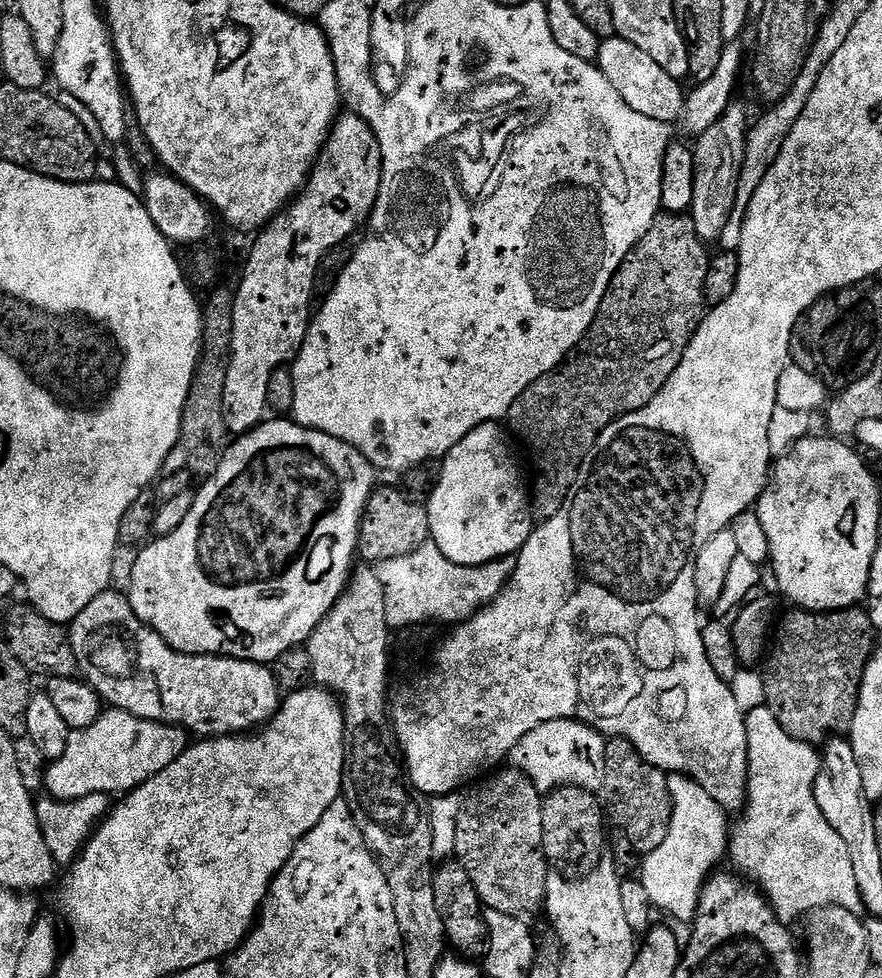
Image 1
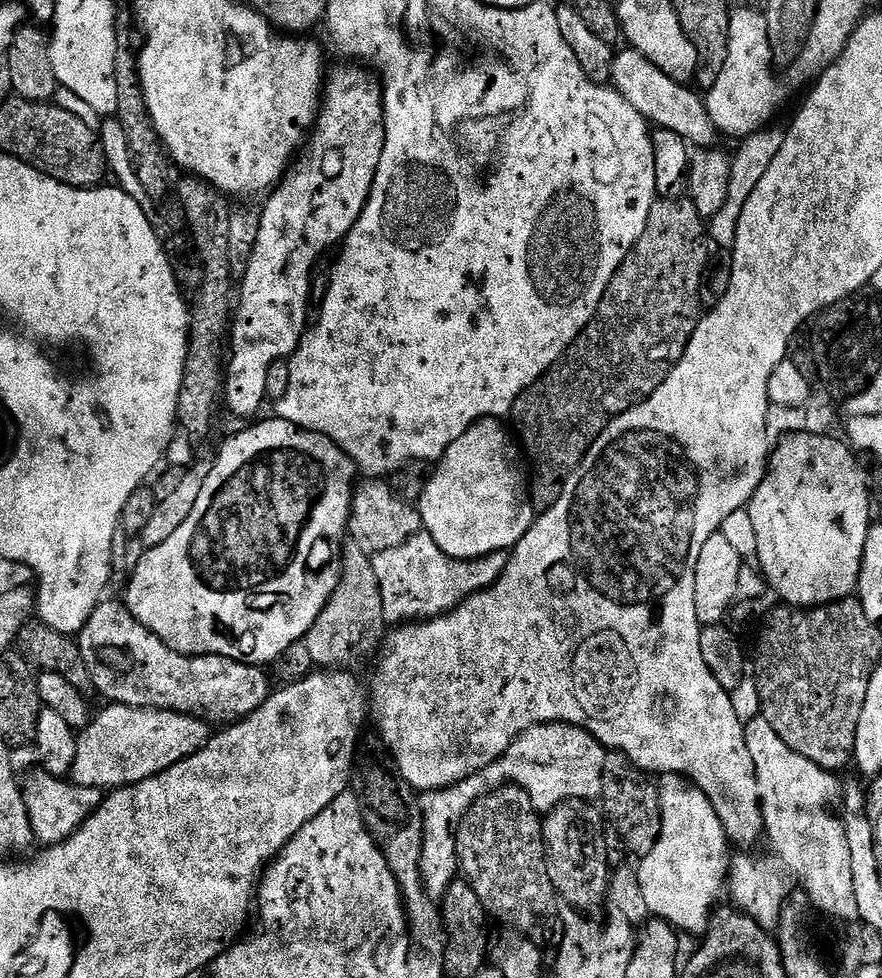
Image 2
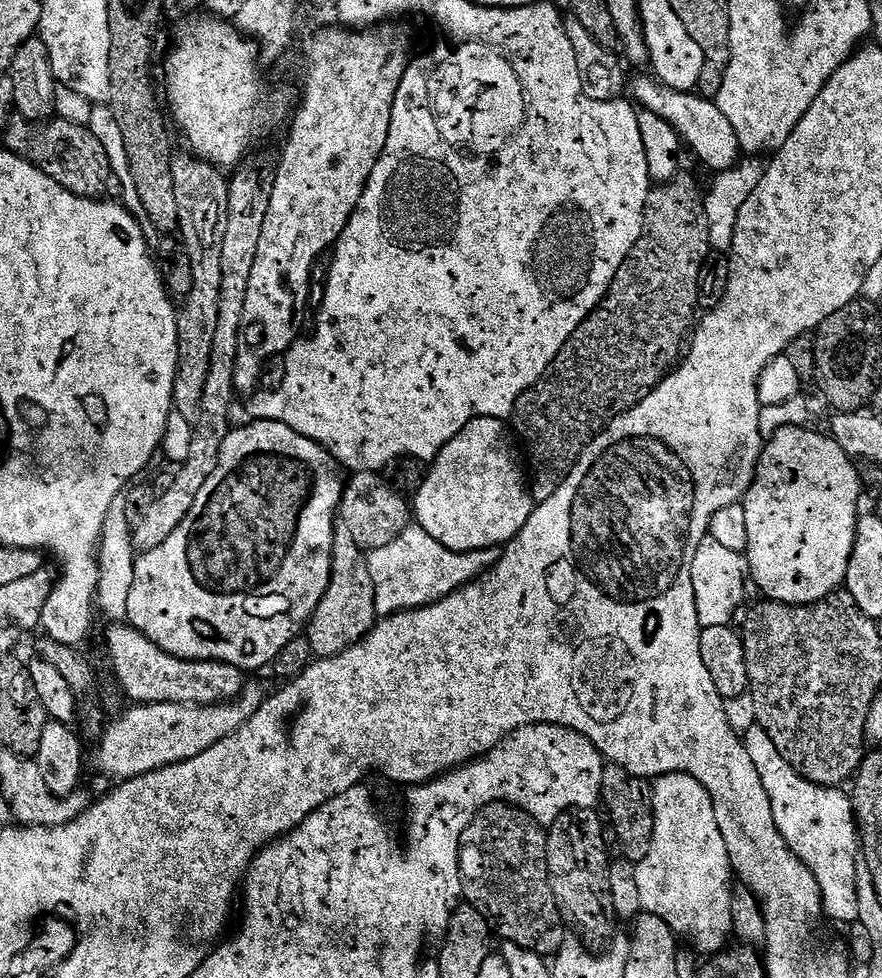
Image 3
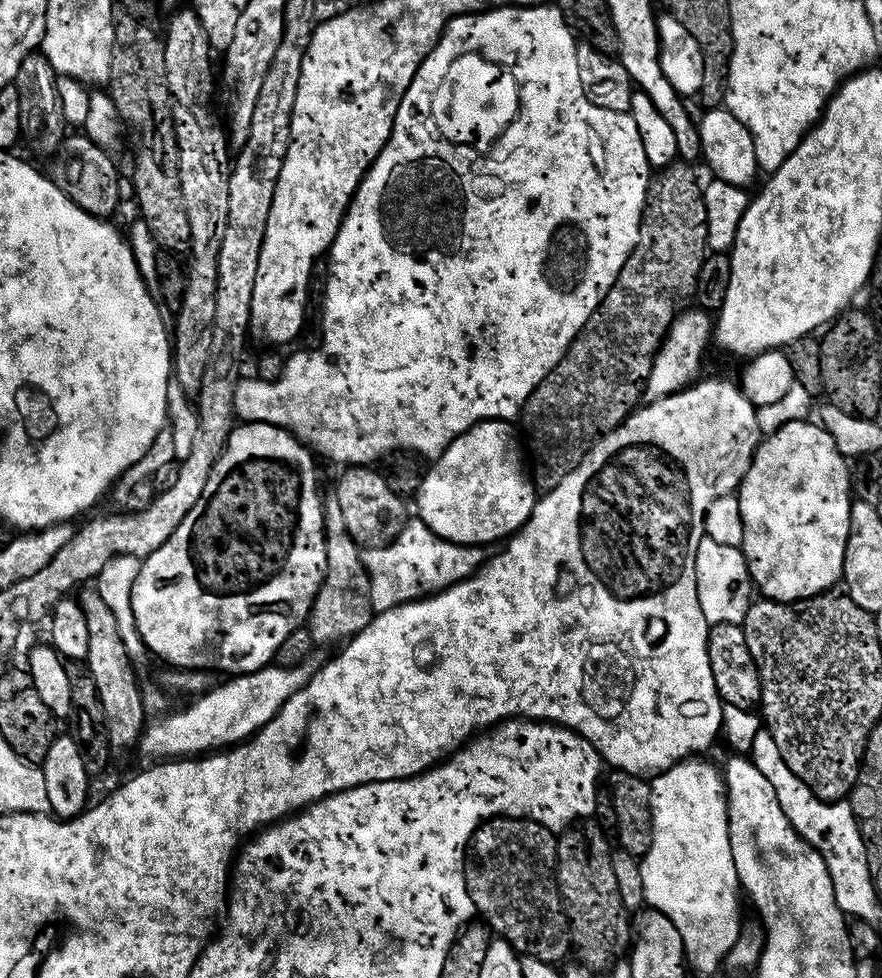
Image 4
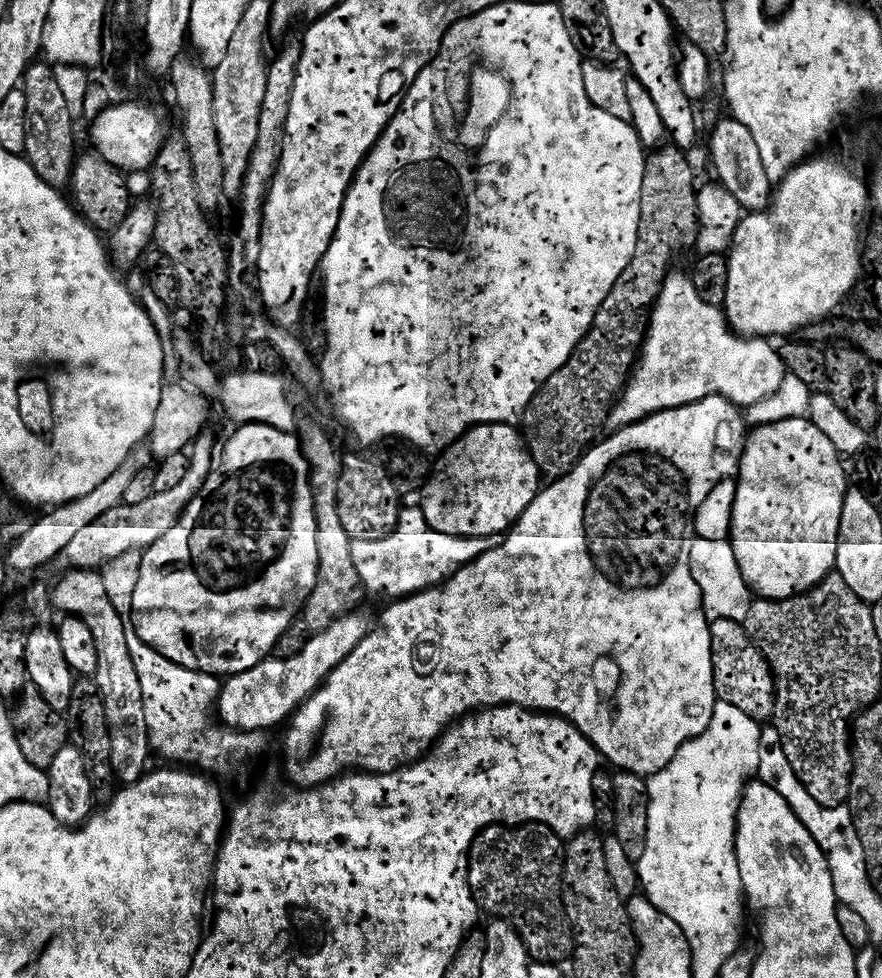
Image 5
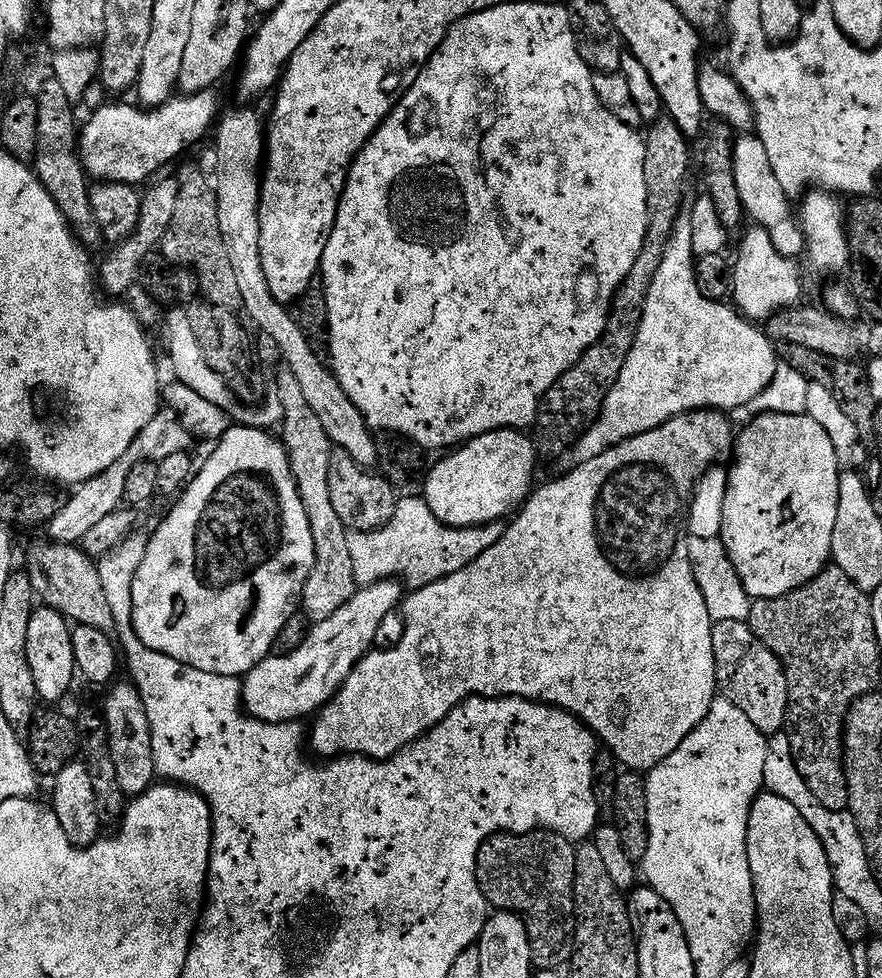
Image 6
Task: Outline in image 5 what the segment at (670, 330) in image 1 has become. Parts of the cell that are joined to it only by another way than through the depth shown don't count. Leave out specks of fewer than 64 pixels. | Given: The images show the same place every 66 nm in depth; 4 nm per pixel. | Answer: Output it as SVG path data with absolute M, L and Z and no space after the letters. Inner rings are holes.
M661 146L644 161L644 177L642 178L642 202L640 203L640 225L638 226L638 246L634 246L634 258L630 258L630 266L622 270L622 278L614 282L614 290L606 294L592 328L582 338L580 345L574 350L572 357L556 374L550 377L534 394L522 421L522 435L528 445L528 453L534 458L541 477L545 481L560 480L569 472L580 457L588 451L590 442L597 439L596 431L608 423L608 415L619 400L621 392L628 384L628 377L636 366L640 349L648 336L648 321L652 309L656 307L656 299L669 272L673 271L676 255L683 248L691 249L700 232L700 215L698 214L698 183L696 172L688 161L689 153L675 146Z

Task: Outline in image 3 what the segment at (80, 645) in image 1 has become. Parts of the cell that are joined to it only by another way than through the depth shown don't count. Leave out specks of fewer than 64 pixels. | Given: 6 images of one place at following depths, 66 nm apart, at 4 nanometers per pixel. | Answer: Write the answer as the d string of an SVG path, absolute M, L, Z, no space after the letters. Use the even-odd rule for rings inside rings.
M116 622L104 636L104 644L108 647L108 656L112 659L112 672L120 683L120 688L137 705L142 704L218 704L231 702L246 687L245 673L232 664L220 664L217 660L183 660L164 652L150 638L132 627L127 622Z

